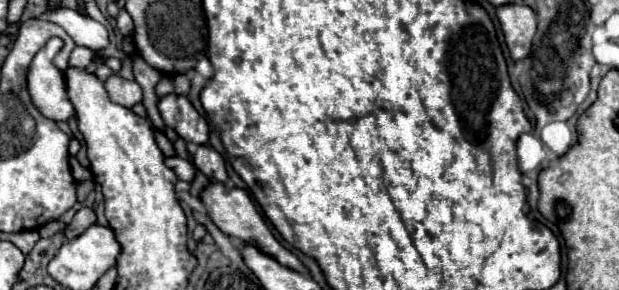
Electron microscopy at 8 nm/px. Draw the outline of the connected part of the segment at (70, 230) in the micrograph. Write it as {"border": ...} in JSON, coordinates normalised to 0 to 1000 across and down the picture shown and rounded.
{"border":[[[134,714],[134,721],[128,721],[128,728],[121,734],[121,755],[105,783],[105,810],[108,810],[108,824],[118,824],[118,817],[131,810],[141,783],[147,783],[147,776],[153,776],[153,769],[157,769],[153,728]]]}

